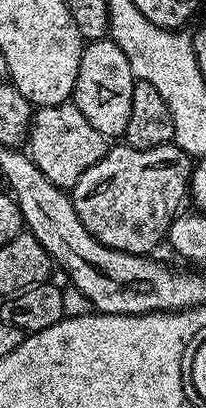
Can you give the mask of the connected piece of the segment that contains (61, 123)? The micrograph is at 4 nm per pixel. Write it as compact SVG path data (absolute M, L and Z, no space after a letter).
M72 102L61 103L58 107L39 107L34 110L33 121L29 124L27 154L34 165L47 177L47 181L62 189L72 189L105 156L107 140L88 123L87 117L79 113Z

